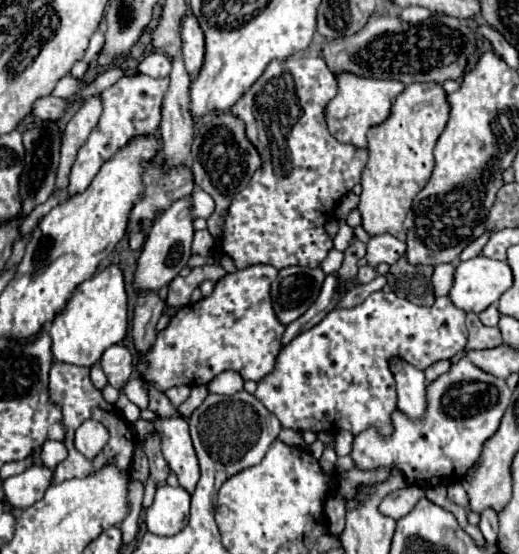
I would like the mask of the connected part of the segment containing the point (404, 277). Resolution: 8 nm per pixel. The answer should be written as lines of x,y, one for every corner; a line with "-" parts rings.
399,258
387,272
391,290
419,306
431,306
435,302
431,286
431,266
411,266
405,258

